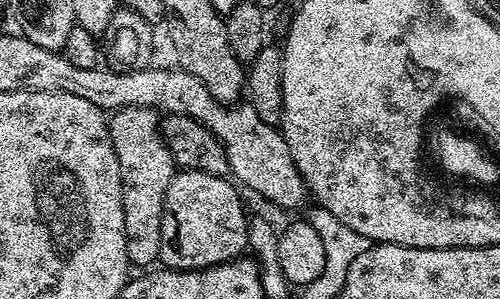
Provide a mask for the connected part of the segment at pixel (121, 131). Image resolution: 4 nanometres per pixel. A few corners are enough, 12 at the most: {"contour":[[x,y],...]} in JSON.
{"contour":[[161,117],[108,120],[122,178],[129,261],[157,263],[178,171]]}

